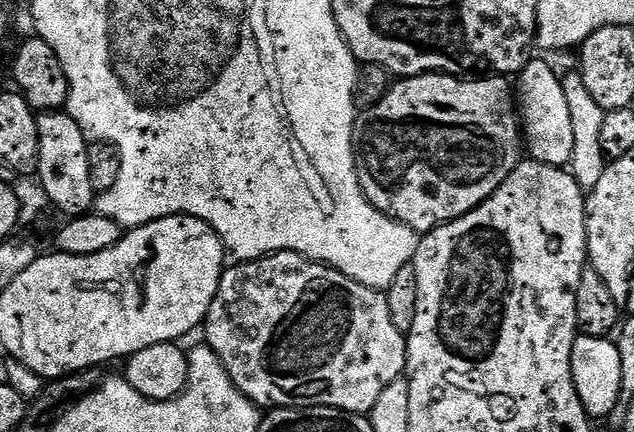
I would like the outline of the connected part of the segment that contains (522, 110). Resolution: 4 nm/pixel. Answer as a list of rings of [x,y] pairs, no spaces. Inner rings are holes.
[[[533,59],[518,75],[514,85],[514,93],[518,98],[518,117],[522,122],[522,137],[526,142],[526,149],[530,152],[531,160],[541,161],[543,165],[571,166],[574,155],[573,124],[570,121],[570,108],[566,103],[566,94],[563,90],[561,74],[556,74],[544,61]]]

